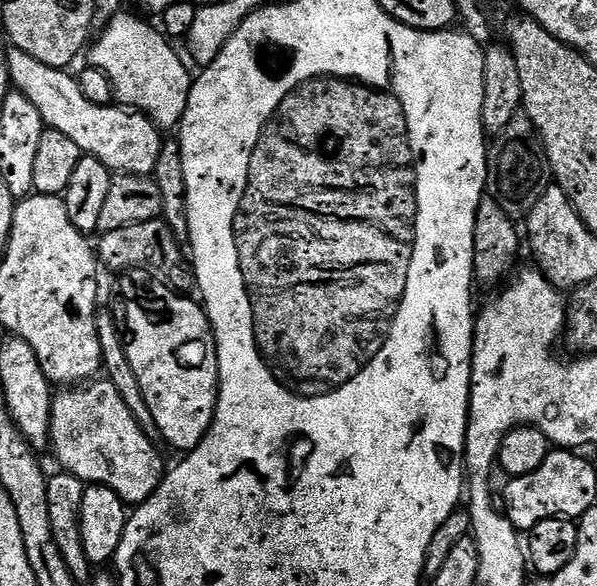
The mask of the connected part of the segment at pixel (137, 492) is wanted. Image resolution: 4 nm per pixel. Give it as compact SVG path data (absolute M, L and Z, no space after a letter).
M91 380L86 384L76 384L70 388L63 388L58 391L51 399L51 440L49 443L50 453L55 453L55 458L60 462L62 469L68 474L77 476L85 484L92 486L108 486L113 492L117 492L117 496L125 504L138 504L149 500L149 496L153 496L153 492L161 484L165 473L165 465L163 466L163 458L159 455L160 447L156 443L149 440L149 436L145 436L145 432L141 428L141 424L137 424L137 420L133 416L133 412L129 412L125 400L121 400L121 392L117 392L117 388L113 388L113 384L106 380Z

